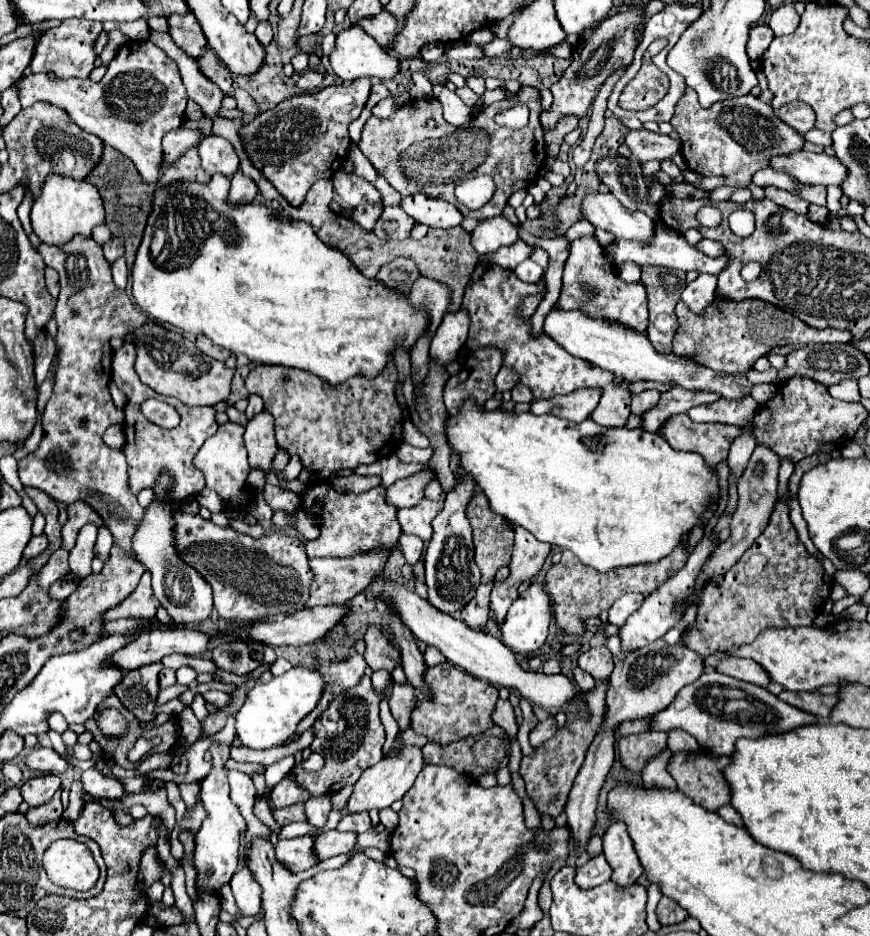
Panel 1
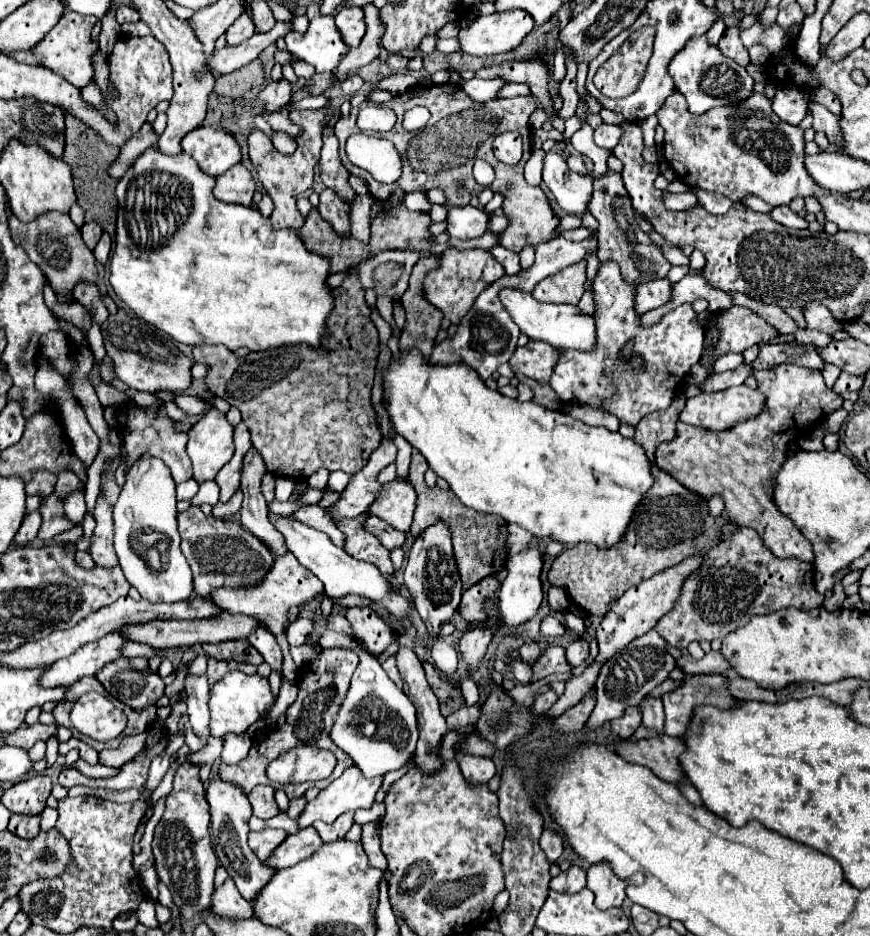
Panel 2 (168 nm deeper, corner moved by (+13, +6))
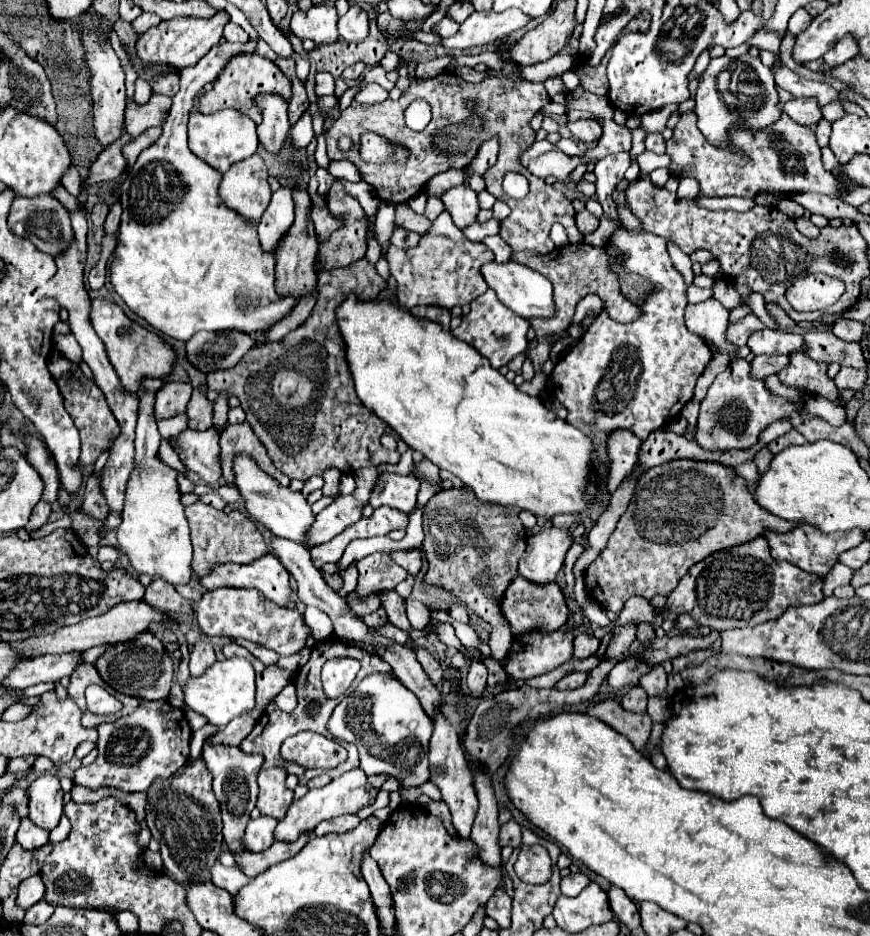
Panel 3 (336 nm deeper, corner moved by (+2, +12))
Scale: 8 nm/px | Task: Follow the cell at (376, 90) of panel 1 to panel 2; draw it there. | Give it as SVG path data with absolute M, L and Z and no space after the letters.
M354 74L349 77L343 84L341 85L342 94L349 99L353 96L361 87L364 85L364 81L357 75Z

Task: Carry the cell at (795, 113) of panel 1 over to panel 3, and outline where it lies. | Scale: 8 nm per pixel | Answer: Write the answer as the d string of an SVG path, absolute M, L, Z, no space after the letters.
M794 98L784 104L784 112L800 126L812 126L822 120L822 110L816 98Z

